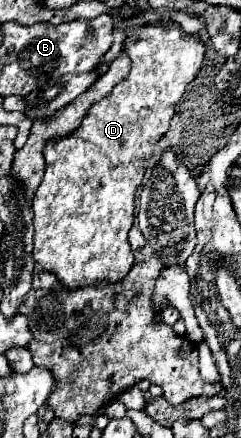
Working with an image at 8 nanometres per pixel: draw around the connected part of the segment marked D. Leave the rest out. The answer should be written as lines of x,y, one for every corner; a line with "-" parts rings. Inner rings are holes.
150,24
134,30
124,40
124,50
132,60
132,70
104,100
96,102
82,126
68,138
52,140
44,148
46,174
34,198
34,272
52,272
66,290
108,282
120,282
134,264
134,254
128,244
128,232
134,222
134,200
142,186
154,144
166,134
174,116
176,104
182,100
186,86
196,78
202,68
206,46
200,36
186,34
180,26

